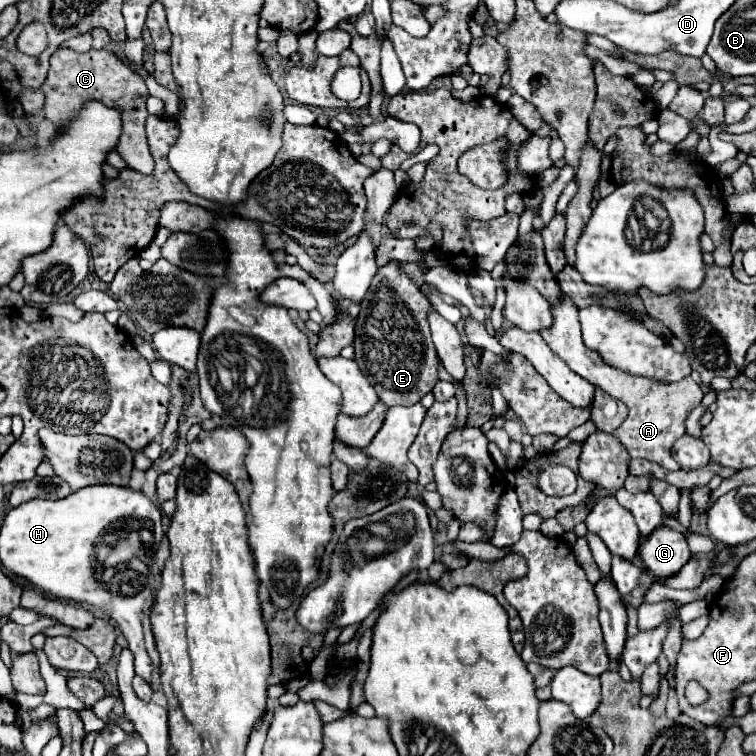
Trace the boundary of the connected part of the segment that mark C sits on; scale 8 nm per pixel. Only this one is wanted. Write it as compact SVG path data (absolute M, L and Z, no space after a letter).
M58 48L50 58L50 72L46 82L42 84L42 92L46 94L46 118L54 124L66 124L66 120L70 120L70 116L74 116L86 100L102 100L110 108L118 108L124 118L124 130L116 152L136 172L150 174L154 170L154 160L148 150L148 140L144 132L144 122L148 116L146 100L150 94L144 78L132 66L124 64L116 54L106 50L90 50L80 54L68 48Z

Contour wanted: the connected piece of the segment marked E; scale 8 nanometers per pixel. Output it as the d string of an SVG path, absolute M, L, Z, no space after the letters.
M390 262L378 268L356 320L356 362L378 398L388 406L412 406L432 392L438 378L438 354L430 338L428 314L434 312L430 300L414 286L400 268Z

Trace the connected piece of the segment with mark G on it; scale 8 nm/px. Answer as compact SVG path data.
M666 526L656 528L648 538L644 538L638 548L638 554L644 566L660 580L678 574L692 556L686 538Z

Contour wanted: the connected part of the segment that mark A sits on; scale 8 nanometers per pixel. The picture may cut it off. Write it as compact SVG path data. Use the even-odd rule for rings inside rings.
M564 298L560 304L552 306L552 316L554 316L552 328L540 332L544 342L550 346L550 350L558 354L562 360L566 360L566 364L574 374L582 376L592 386L604 390L612 398L626 404L628 416L622 422L622 426L614 430L614 436L622 440L630 458L646 458L650 462L660 464L666 470L680 470L670 450L672 450L672 444L686 432L684 422L688 412L702 402L704 392L700 390L700 386L692 380L691 376L682 378L680 382L674 382L674 384L656 384L652 380L642 380L640 376L628 376L624 372L618 372L616 368L604 364L600 356L596 356L584 346L580 336L578 308L570 300Z

